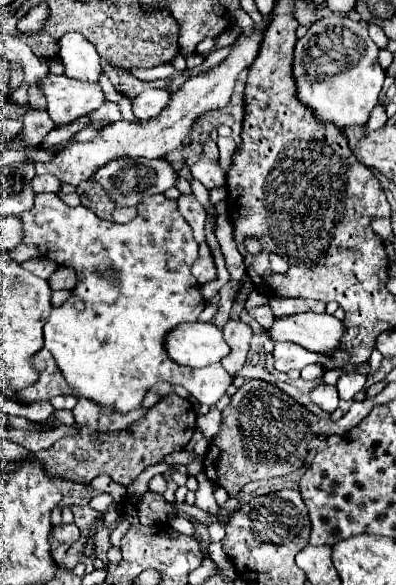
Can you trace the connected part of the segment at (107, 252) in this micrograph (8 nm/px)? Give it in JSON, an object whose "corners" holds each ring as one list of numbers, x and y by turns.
{"corners":[[40,193,34,199,34,207,20,215,20,221,24,229,22,245,36,245,42,257,78,273,78,285,72,289,68,303,54,307,44,325,44,347,54,355,64,379,74,387,78,397,88,397,114,411,128,413,140,407,146,391,158,381,182,385,200,405,208,407,226,393,232,377,222,369,221,363,202,369,182,367,164,349,164,335,180,323,194,323,206,307,200,285,190,273,198,257,198,243,192,237,190,225,180,215,176,201,164,195,146,197,138,203,134,221,120,225,96,217,90,209,68,207,54,193]]}

